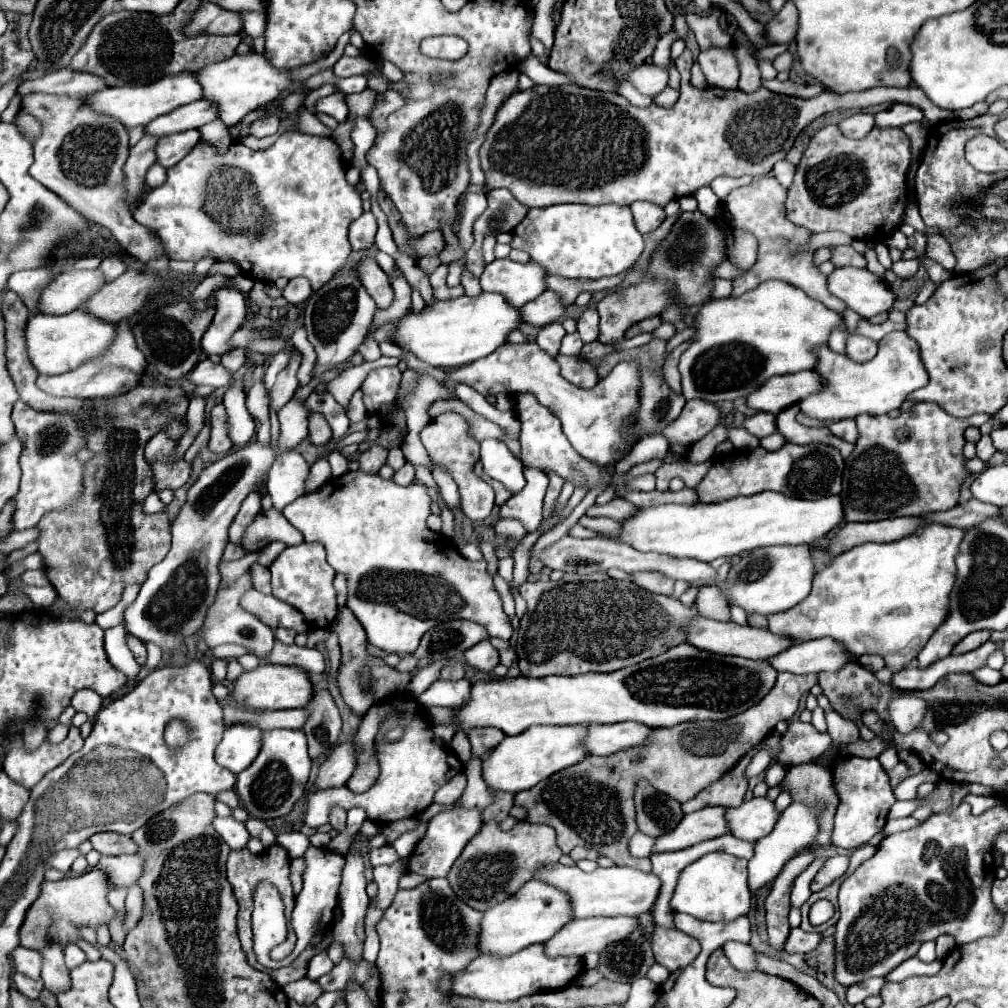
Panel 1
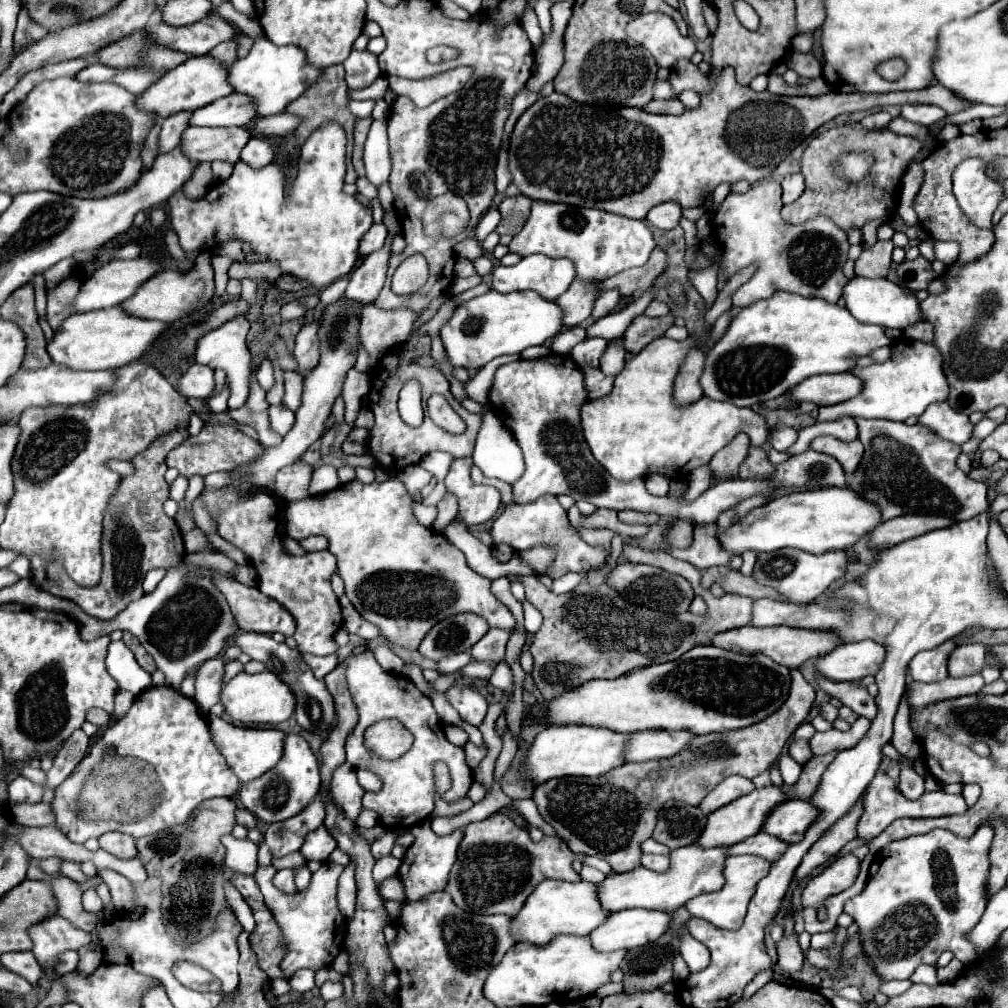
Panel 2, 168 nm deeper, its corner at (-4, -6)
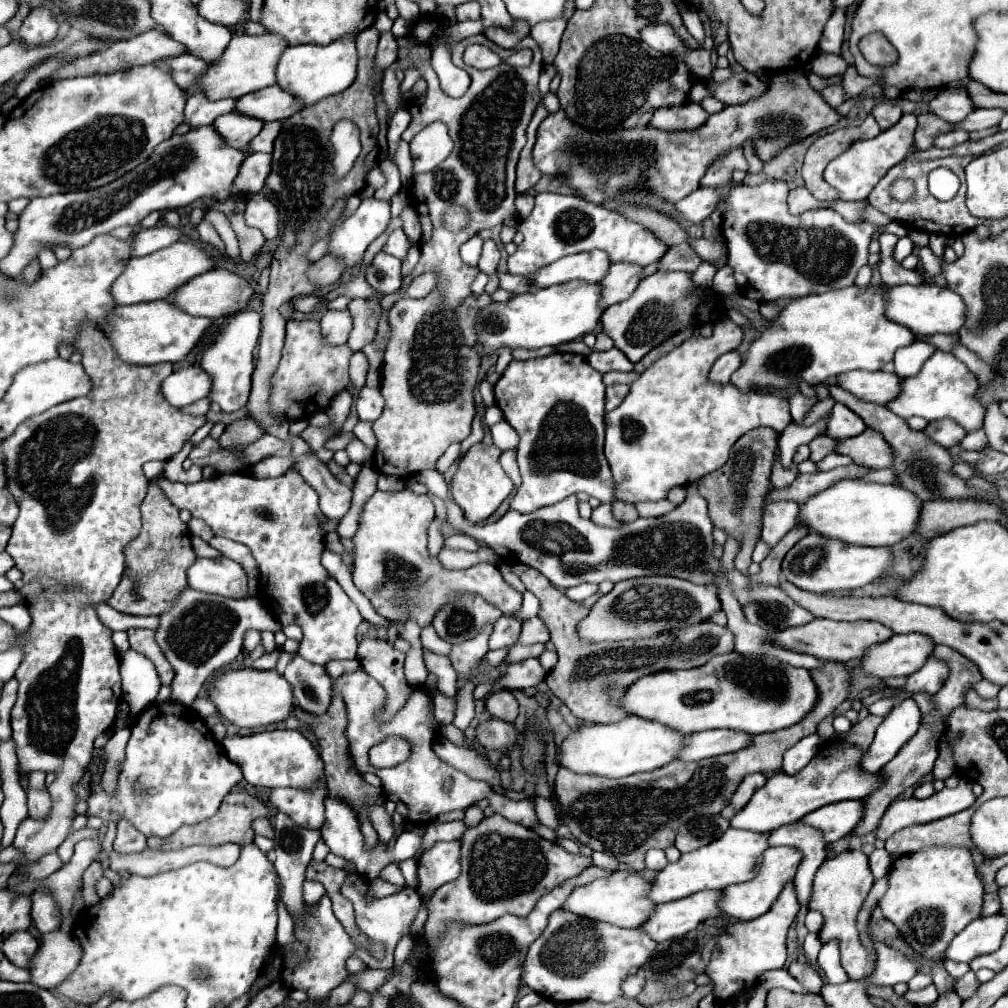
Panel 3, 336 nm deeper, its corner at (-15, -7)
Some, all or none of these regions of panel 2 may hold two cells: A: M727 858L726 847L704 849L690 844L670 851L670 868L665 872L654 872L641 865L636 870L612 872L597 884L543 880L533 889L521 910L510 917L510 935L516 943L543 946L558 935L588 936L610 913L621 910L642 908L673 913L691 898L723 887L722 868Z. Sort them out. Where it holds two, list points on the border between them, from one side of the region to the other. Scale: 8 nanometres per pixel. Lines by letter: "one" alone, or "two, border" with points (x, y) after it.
A: two, border (596, 884), (597, 898), (600, 904), (610, 912)

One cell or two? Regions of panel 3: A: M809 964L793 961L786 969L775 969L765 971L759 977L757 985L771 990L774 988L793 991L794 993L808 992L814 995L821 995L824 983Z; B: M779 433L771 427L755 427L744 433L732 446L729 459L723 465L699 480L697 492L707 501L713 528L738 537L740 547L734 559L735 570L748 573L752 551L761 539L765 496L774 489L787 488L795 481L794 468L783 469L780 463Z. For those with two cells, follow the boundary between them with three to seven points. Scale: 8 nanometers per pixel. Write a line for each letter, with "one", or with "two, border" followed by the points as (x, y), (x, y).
A: two, border (787, 970), (797, 981), (805, 991)
B: two, border (777, 450), (770, 476), (770, 483), (773, 487)

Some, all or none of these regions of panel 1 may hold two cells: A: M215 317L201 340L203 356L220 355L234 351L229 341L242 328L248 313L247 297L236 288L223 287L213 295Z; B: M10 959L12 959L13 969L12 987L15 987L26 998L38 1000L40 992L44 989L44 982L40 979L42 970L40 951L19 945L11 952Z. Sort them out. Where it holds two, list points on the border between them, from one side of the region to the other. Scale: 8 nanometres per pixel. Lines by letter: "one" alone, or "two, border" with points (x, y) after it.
A: one
B: two, border (13, 971), (19, 971), (33, 979), (40, 979)

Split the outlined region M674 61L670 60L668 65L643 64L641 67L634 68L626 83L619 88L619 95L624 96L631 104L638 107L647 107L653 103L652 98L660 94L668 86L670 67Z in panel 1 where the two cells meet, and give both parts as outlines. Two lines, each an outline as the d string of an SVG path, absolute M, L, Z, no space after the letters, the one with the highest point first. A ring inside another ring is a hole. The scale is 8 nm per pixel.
M670 60L668 65L643 64L634 68L628 81L646 96L654 98L668 86L670 67L674 61Z
M627 81L621 87L618 91L619 95L624 96L631 104L634 104L638 107L647 107L650 106L651 103L653 103L653 100L650 98L650 96L646 96L642 92L639 92L631 82Z

